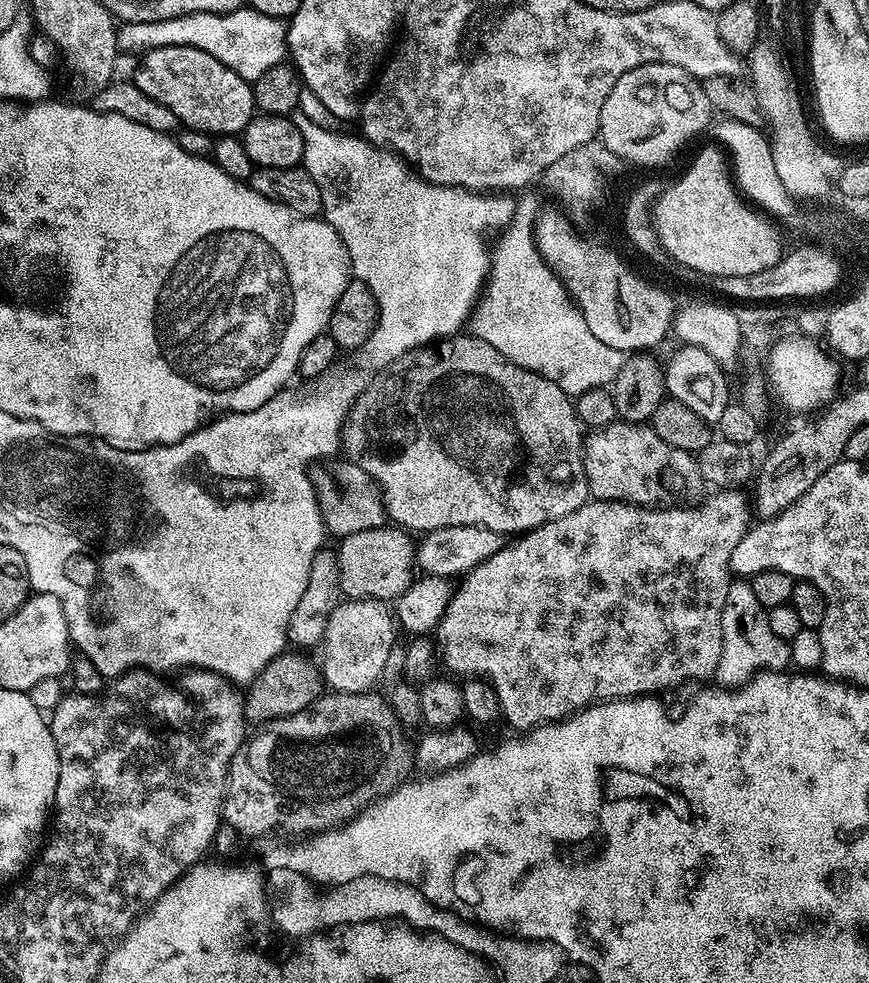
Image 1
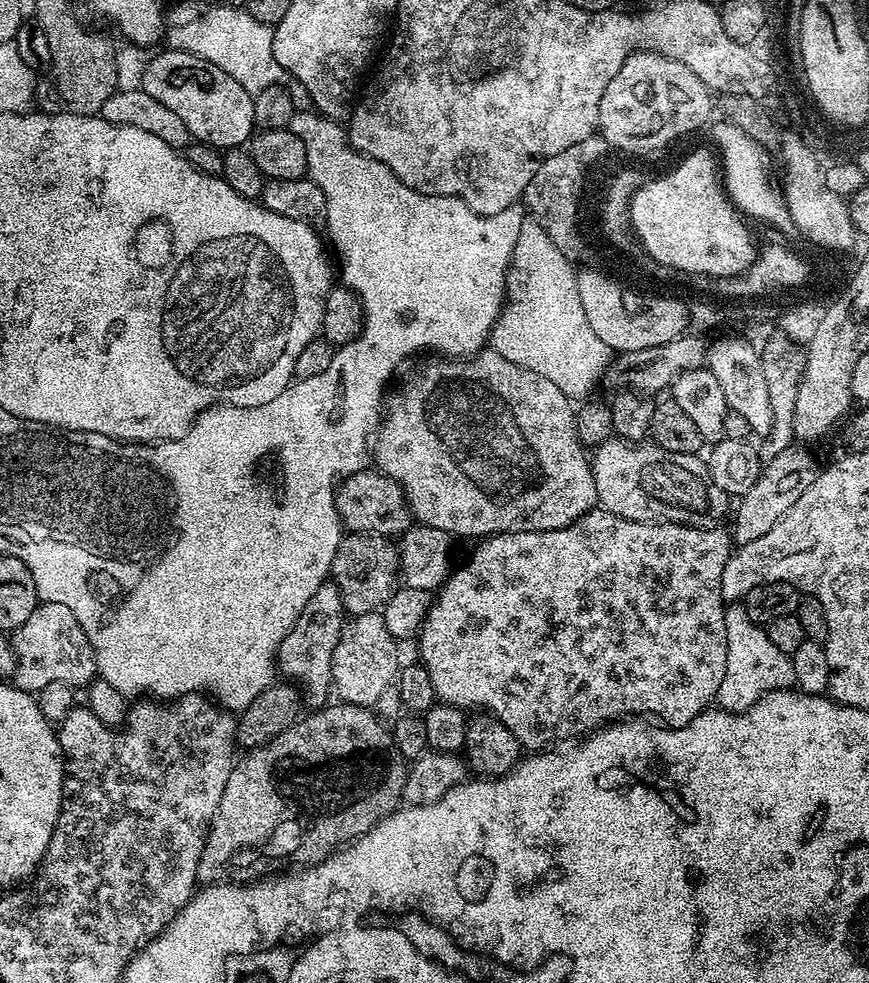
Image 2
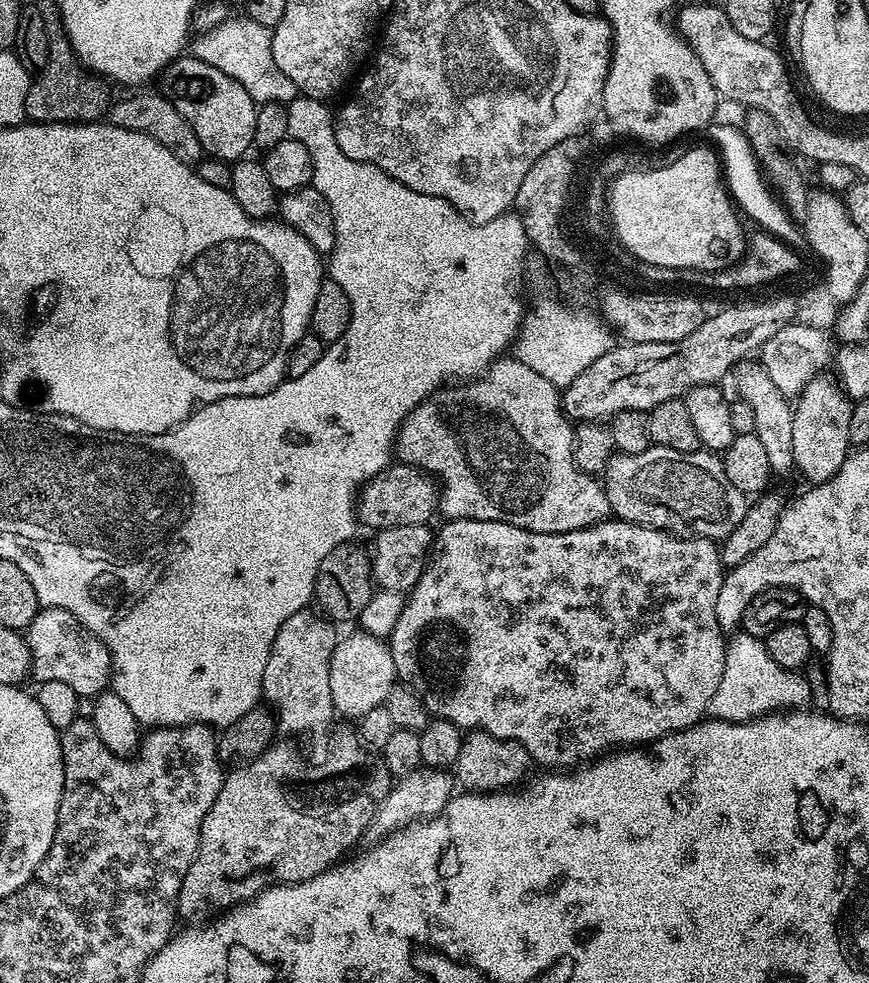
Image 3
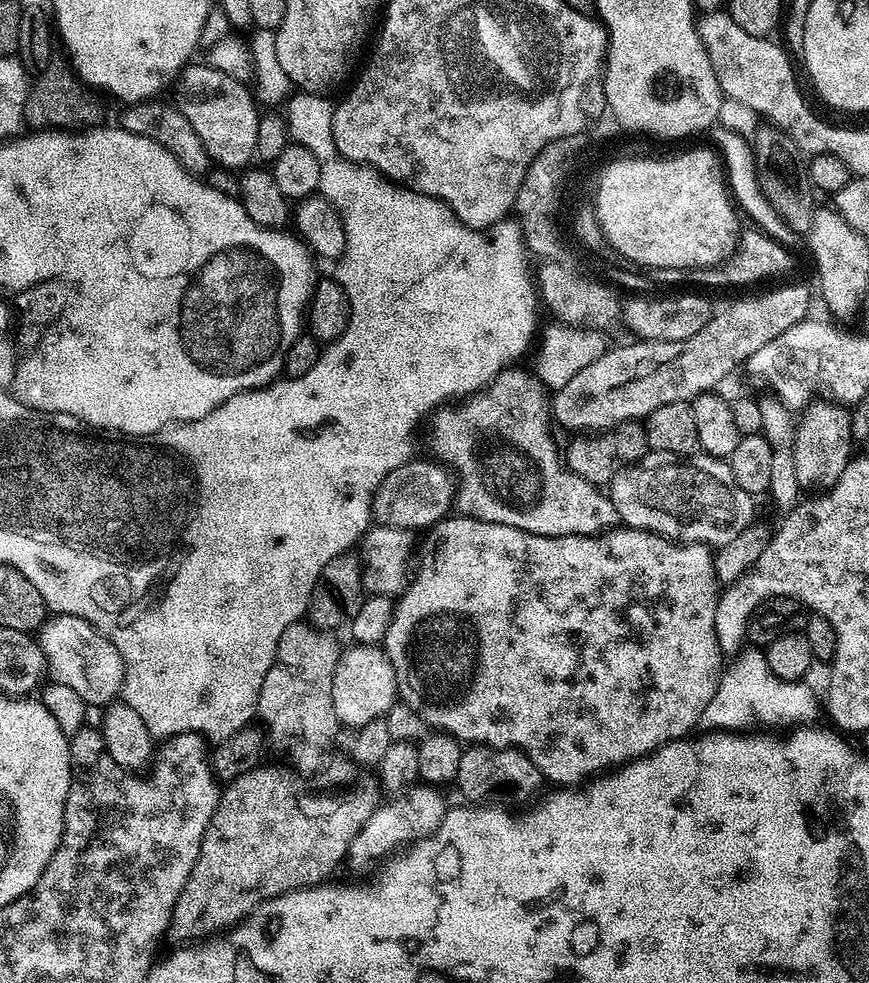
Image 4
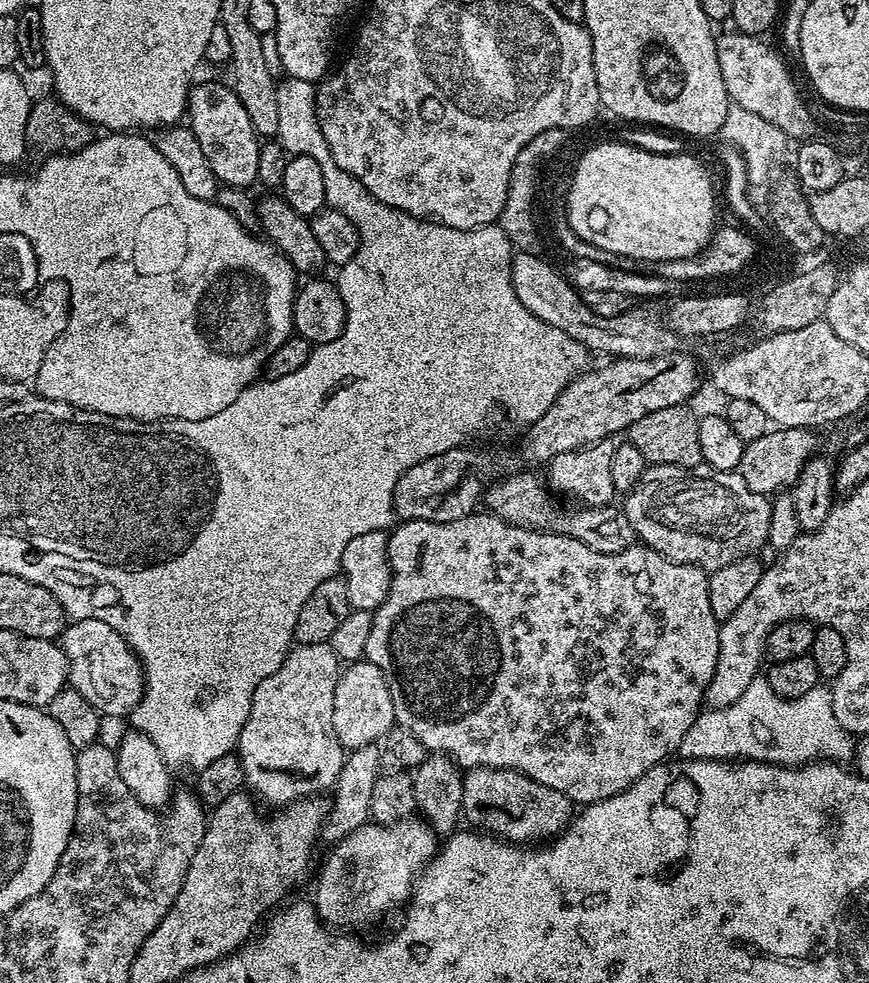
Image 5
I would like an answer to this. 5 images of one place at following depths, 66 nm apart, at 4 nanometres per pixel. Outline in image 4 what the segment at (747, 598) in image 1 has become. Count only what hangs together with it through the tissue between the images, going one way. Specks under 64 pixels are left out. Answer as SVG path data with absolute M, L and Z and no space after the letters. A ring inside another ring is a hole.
M741 651L740 660L721 675L714 698L710 698L710 702L706 702L706 710L702 710L699 727L708 734L748 734L753 730L792 730L797 726L815 725L816 715L822 712L822 704L816 701L816 692L808 682L778 678L774 670L770 670L763 651L748 651Z

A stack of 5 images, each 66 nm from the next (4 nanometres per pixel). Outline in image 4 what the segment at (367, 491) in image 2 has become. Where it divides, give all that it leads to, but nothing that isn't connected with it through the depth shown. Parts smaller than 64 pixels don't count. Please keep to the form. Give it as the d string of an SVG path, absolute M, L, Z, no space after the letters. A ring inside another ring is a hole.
M413 458L407 464L398 466L398 470L386 474L382 486L376 491L375 499L372 500L374 520L377 525L427 530L453 511L458 500L457 477L455 475L452 477L446 470L448 468L439 459L431 459Z

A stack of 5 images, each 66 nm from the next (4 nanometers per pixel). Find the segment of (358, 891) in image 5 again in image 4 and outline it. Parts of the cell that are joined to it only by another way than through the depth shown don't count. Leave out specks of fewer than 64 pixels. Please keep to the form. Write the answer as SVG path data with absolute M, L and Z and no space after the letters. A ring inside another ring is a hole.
M413 786L403 796L384 802L388 804L381 803L370 814L370 818L366 818L362 830L358 830L358 834L350 842L346 857L347 867L352 867L356 872L364 872L371 866L372 860L380 860L388 855L391 857L405 846L415 845L412 844L415 840L424 842L432 837L440 829L446 811L446 803L436 792L439 791L432 786Z

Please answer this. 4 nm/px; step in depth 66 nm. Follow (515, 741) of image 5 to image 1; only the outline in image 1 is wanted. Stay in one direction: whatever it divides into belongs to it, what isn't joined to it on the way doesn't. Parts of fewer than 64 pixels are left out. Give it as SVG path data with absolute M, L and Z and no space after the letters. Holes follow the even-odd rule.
M720 490L715 495L702 508L642 508L635 504L622 504L617 500L589 499L588 503L578 506L574 514L566 514L566 518L546 522L540 528L517 535L513 544L512 541L505 543L503 548L486 558L486 562L466 573L459 581L460 588L458 584L453 591L452 601L434 632L442 664L444 659L444 664L453 672L453 677L483 678L491 684L496 691L503 719L508 719L514 727L520 728L516 730L533 730L567 720L569 716L589 707L593 701L627 700L637 696L661 694L667 688L676 688L687 680L711 681L716 675L724 649L722 610L726 606L728 587L734 583L730 558L734 554L734 546L742 542L750 527L750 504L745 497L744 500L740 497L739 491Z

